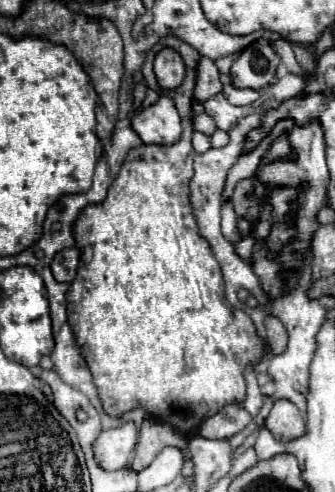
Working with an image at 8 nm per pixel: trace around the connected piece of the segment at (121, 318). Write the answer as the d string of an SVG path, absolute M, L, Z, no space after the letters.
M176 36L162 38L148 54L142 68L144 80L152 90L158 88L156 74L152 70L154 58L162 48L176 50L186 64L186 78L168 96L178 106L178 112L186 112L186 132L176 144L158 146L142 144L134 148L122 164L118 178L112 182L108 196L102 204L86 206L74 226L76 246L80 250L80 264L76 278L66 292L68 324L76 336L76 344L82 348L82 358L94 376L98 396L106 414L120 418L122 414L144 408L154 420L172 426L184 438L192 438L200 428L200 422L218 414L228 404L240 404L246 396L244 368L258 364L266 354L266 342L258 336L250 316L241 310L232 310L224 300L224 284L218 262L214 260L210 246L198 234L196 220L190 208L188 182L192 170L192 122L188 118L194 100L196 64L200 54Z

